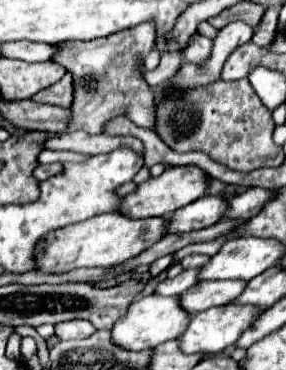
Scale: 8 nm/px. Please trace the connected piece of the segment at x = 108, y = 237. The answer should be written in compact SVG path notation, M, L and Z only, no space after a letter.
M104 213L90 217L82 223L68 225L44 237L38 243L38 271L44 273L64 273L78 267L114 267L122 261L138 257L150 245L160 241L168 233L170 219L150 217L150 219L130 219L122 213Z

